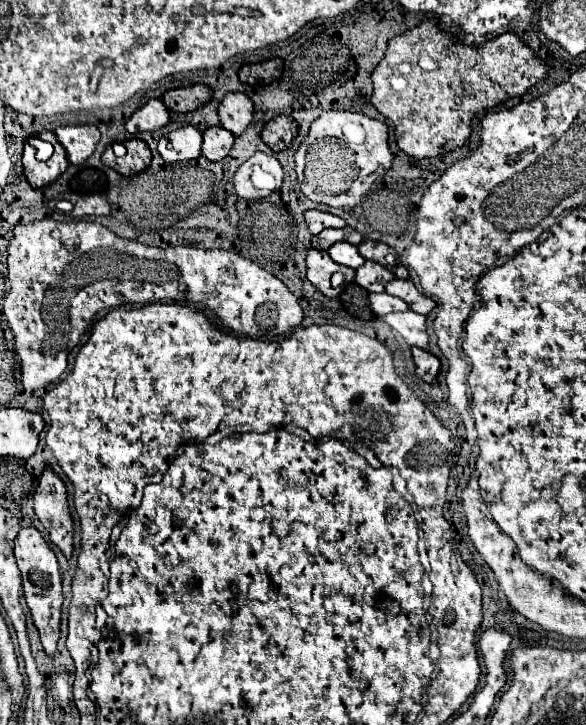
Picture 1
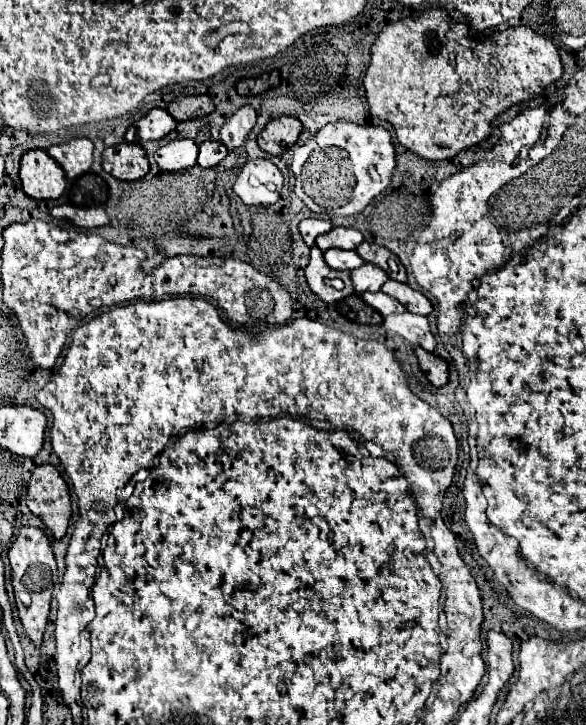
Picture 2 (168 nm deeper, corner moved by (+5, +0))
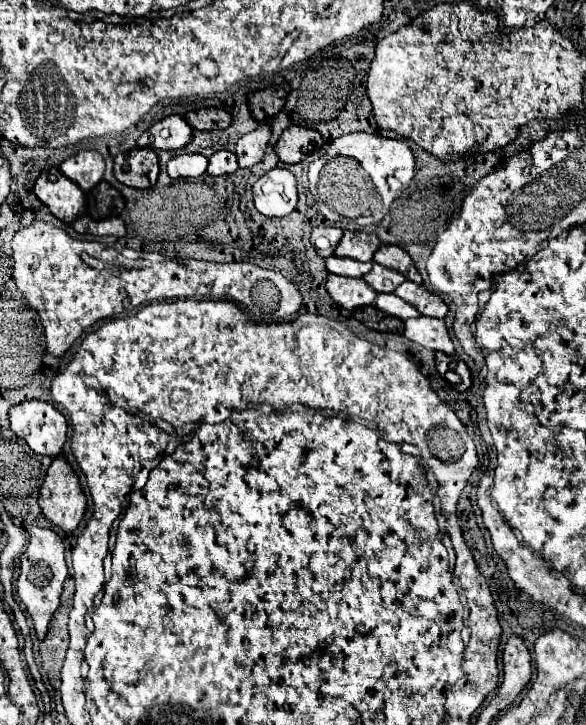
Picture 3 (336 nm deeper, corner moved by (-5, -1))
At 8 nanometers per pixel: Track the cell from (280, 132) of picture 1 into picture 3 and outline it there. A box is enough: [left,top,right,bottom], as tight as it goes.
[275,125,323,165]

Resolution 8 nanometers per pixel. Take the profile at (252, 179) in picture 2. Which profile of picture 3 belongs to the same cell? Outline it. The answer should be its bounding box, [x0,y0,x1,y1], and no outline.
[253,167,297,217]

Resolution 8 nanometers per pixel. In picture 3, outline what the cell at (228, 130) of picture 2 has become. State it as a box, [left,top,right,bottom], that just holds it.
[235,123,271,169]

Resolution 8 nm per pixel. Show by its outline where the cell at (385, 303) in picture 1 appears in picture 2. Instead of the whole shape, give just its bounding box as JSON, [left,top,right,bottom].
[363,292,405,314]

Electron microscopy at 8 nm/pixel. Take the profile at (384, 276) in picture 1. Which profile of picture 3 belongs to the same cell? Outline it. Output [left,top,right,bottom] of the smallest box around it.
[363,263,405,293]

